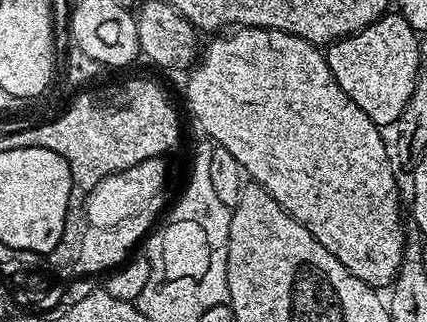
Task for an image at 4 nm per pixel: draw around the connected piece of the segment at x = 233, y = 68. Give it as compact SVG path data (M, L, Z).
M235 27L222 37L212 39L215 40L208 47L206 44L202 48L197 62L190 68L191 76L187 79L187 107L191 110L192 117L199 122L200 129L212 139L210 140L212 144L229 149L229 153L237 157L244 172L259 186L264 187L275 198L277 205L281 205L281 209L285 209L298 223L305 225L305 229L313 233L315 240L325 245L325 249L329 249L329 253L333 253L333 257L337 257L337 261L341 261L341 265L345 265L345 269L349 269L353 277L361 277L361 281L365 281L373 288L386 288L399 274L399 266L403 260L405 226L403 227L403 215L399 212L399 187L395 184L397 171L387 160L380 127L369 121L369 117L365 117L365 112L357 109L355 102L347 96L345 89L337 85L327 64L326 54L316 44L284 31L264 27Z

